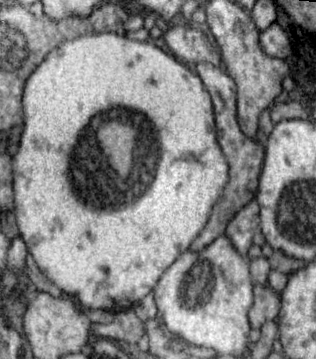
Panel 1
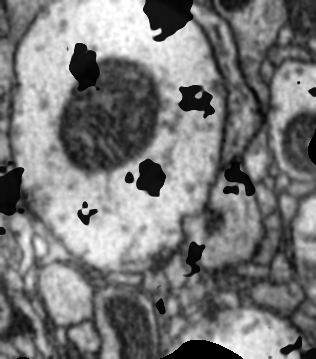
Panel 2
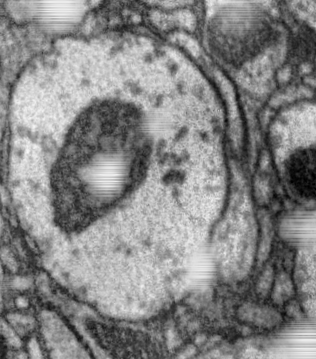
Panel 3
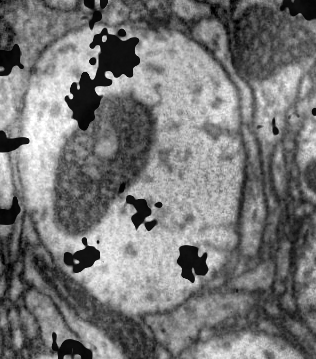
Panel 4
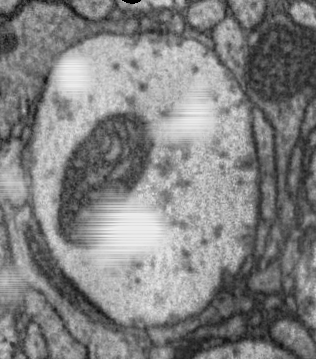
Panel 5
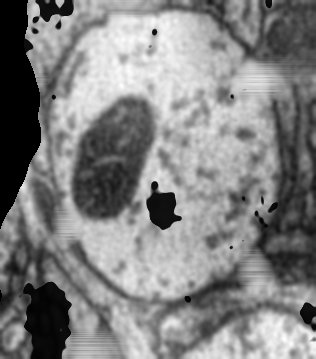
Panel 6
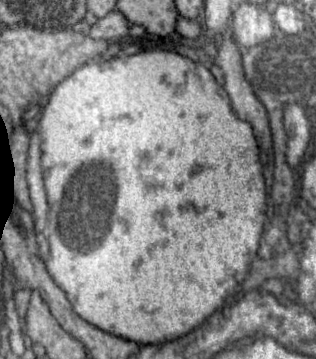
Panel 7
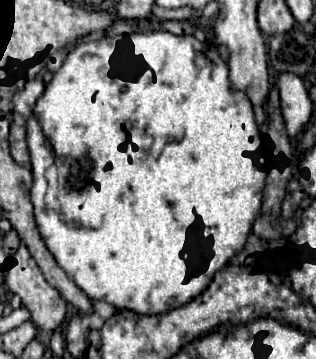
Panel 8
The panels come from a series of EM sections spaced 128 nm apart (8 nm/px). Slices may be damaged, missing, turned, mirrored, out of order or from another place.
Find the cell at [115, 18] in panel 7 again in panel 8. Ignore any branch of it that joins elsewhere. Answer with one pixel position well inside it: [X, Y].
[135, 5]

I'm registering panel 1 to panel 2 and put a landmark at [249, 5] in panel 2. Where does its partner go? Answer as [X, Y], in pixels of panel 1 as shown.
[258, 66]

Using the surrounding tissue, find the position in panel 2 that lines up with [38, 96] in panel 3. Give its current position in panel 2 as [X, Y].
[41, 52]

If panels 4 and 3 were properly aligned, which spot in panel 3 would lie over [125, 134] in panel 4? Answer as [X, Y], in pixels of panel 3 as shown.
[109, 147]

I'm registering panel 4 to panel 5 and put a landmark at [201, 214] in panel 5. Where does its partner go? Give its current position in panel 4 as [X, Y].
[191, 206]

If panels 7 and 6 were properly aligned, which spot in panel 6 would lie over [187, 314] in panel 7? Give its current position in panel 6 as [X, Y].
[200, 280]

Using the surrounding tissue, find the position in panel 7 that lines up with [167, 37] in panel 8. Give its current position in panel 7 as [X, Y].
[159, 66]

